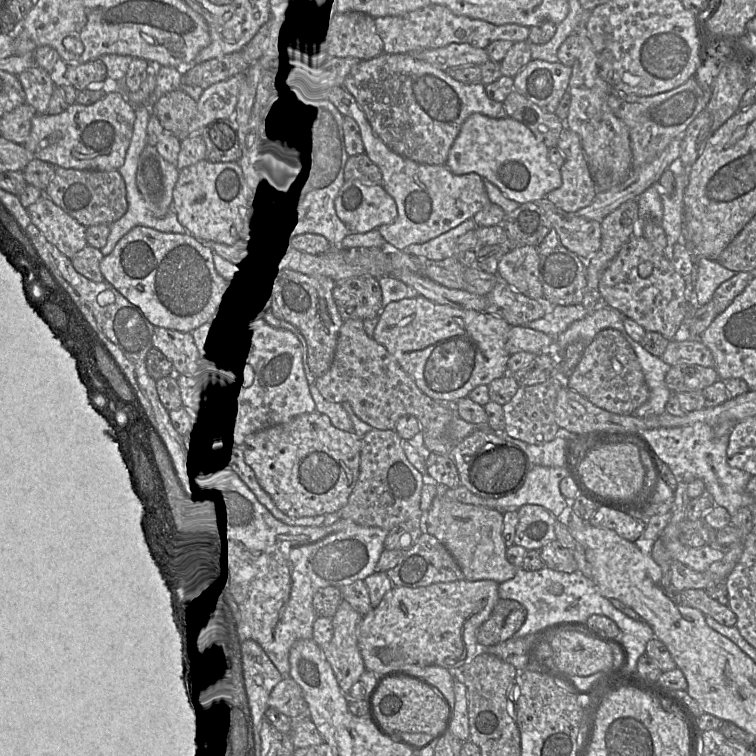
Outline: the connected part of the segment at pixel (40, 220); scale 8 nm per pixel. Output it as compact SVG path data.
M43 195L27 208L32 223L44 237L71 259L88 245L86 228Z

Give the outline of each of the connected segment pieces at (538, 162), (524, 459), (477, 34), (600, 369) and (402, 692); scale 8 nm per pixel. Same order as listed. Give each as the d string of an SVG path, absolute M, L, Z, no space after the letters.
M471 114L450 148L446 167L456 175L477 173L519 204L537 202L562 185L560 168L549 160L547 146L525 125L508 116L494 119Z
M475 431L459 442L450 457L458 470L460 485L485 499L499 499L515 493L528 473L528 456L517 445L494 434Z
M429 5L400 16L374 18L376 31L383 43L383 53L413 53L421 50L436 49L449 44L466 43L475 48L485 49L497 40L513 43L527 41L529 28L518 24L494 25L484 20L456 15L442 5Z
M613 328L601 330L585 348L565 386L593 405L619 415L632 415L649 398L649 389L638 358L622 334Z
M411 678L386 679L375 695L373 704L384 728L400 731L404 739L414 744L424 744L441 731L450 712L448 702L436 687L431 688Z

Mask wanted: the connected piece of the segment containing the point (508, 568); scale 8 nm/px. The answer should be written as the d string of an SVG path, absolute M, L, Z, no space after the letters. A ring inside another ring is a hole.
M446 489L438 493L424 517L424 531L440 541L459 565L468 581L494 580L498 583L512 579L517 568L506 559L506 545L502 537L503 513L482 506L464 504L446 496Z

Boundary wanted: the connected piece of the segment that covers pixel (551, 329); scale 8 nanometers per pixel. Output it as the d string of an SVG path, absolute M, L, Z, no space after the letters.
M582 303L569 306L554 306L550 313L535 321L528 322L524 327L541 331L552 338L565 332L570 325L588 315Z

